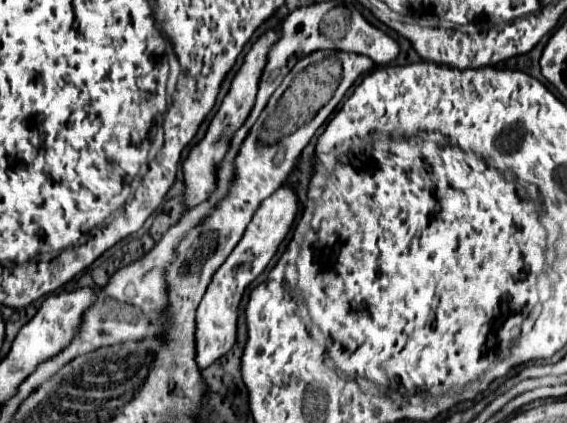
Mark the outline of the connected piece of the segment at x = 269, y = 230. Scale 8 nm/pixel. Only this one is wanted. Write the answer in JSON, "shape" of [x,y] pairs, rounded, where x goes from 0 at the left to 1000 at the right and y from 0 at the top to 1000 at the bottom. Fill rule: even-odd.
{"shape":[[[501,435],[490,444],[473,473],[459,482],[451,506],[444,511],[427,567],[399,610],[399,619],[374,652],[363,695],[346,738],[346,861],[353,875],[377,861],[388,842],[395,842],[416,809],[416,757],[420,757],[420,719],[427,709],[430,681],[466,643],[480,605],[487,600],[494,572],[511,548],[511,534],[522,515],[526,468],[515,440]]]}

